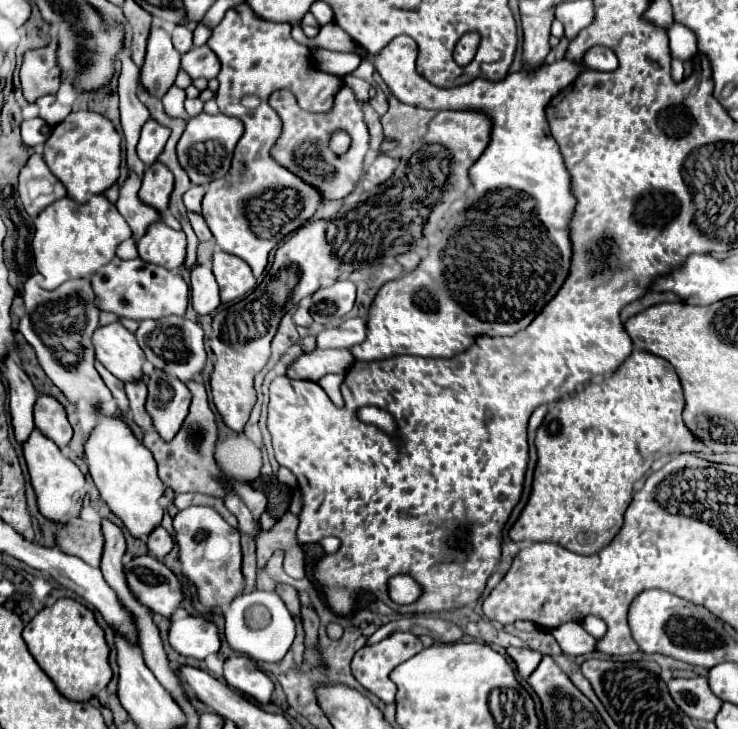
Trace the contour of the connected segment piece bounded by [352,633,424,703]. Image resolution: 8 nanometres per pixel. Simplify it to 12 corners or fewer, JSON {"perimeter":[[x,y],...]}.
{"perimeter":[[412,633],[362,647],[354,677],[392,703],[390,671],[424,649]]}

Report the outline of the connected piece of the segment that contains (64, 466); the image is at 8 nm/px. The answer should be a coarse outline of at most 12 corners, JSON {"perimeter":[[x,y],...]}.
{"perimeter":[[38,429],[24,443],[38,511],[68,523],[86,479]]}

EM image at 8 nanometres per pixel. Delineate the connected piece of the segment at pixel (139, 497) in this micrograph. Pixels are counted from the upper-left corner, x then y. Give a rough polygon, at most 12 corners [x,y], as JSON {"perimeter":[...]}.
{"perimeter":[[100,415],[86,463],[132,537],[162,523],[156,461],[124,421]]}

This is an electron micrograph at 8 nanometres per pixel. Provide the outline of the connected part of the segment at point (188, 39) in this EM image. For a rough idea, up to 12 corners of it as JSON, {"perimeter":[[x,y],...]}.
{"perimeter":[[174,27],[172,43],[180,53],[192,49],[192,31]]}

